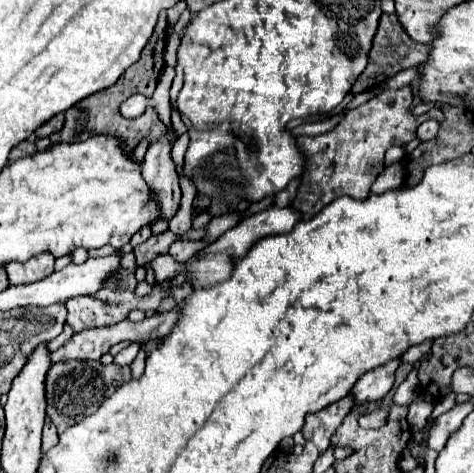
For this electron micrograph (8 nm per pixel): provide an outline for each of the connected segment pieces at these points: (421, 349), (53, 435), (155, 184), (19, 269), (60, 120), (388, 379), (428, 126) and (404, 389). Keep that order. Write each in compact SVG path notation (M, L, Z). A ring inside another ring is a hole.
M424 341L424 343L420 343L420 345L410 347L401 357L402 363L415 364L416 361L420 361L422 355L426 355L426 353L430 351L430 347L432 347L432 341Z
M46 423L44 433L42 433L42 453L48 453L48 449L52 449L56 443L58 443L56 427L52 423Z
M168 131L160 143L152 143L146 151L144 163L142 163L142 177L148 185L150 199L158 203L158 219L170 221L178 207L180 207L180 185L178 185L178 175L176 175L176 165L170 157L170 143L176 137L174 131Z
M44 251L24 263L20 263L20 261L8 263L6 271L8 271L10 285L22 285L22 283L32 283L32 281L44 279L48 273L54 271L54 261L56 261L56 257L48 251Z
M56 115L56 117L52 117L52 121L44 123L44 127L40 127L40 131L36 131L36 137L40 137L40 139L50 137L52 133L60 131L62 125L64 125L64 115Z
M394 359L392 363L386 363L376 371L368 371L364 379L358 379L356 387L352 387L350 391L350 395L354 397L354 403L356 405L380 403L394 385L394 371L398 369L398 365L400 365L400 359Z
M428 119L418 127L418 137L422 141L428 141L428 139L434 139L438 131L440 131L440 123L436 119Z
M414 369L398 387L393 397L393 403L400 406L409 406L420 394L420 390L418 370Z

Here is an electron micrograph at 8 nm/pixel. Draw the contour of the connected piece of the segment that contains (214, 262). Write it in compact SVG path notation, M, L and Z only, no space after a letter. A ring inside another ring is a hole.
M270 207L270 209L264 209L264 211L256 213L256 215L252 215L252 217L244 219L244 221L240 221L236 227L232 227L230 231L226 231L218 241L214 241L214 243L206 245L204 249L200 249L200 251L198 251L190 261L186 261L186 263L180 263L180 261L176 261L170 253L164 253L164 255L154 257L150 263L142 265L142 269L144 269L144 271L154 271L158 283L160 283L160 281L166 281L166 279L172 279L172 277L176 277L176 275L182 275L182 277L186 277L186 279L190 281L192 289L200 289L200 287L202 287L202 289L208 289L208 287L214 287L214 283L218 285L218 283L230 279L232 269L234 269L234 263L232 263L232 261L234 261L234 259L240 259L242 255L246 255L248 249L250 249L254 243L258 243L260 239L268 237L268 235L288 233L288 231L292 231L292 227L294 227L296 223L300 223L300 221L302 221L302 213L300 213L298 209L294 209L294 207L284 207L284 209L280 209L280 207Z

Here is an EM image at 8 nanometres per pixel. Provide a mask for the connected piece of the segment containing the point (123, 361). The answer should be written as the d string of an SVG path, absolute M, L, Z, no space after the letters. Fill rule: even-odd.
M130 343L126 349L122 349L122 351L114 357L114 363L116 363L116 365L130 365L130 363L136 359L138 351L140 351L140 345L138 345L138 343Z

